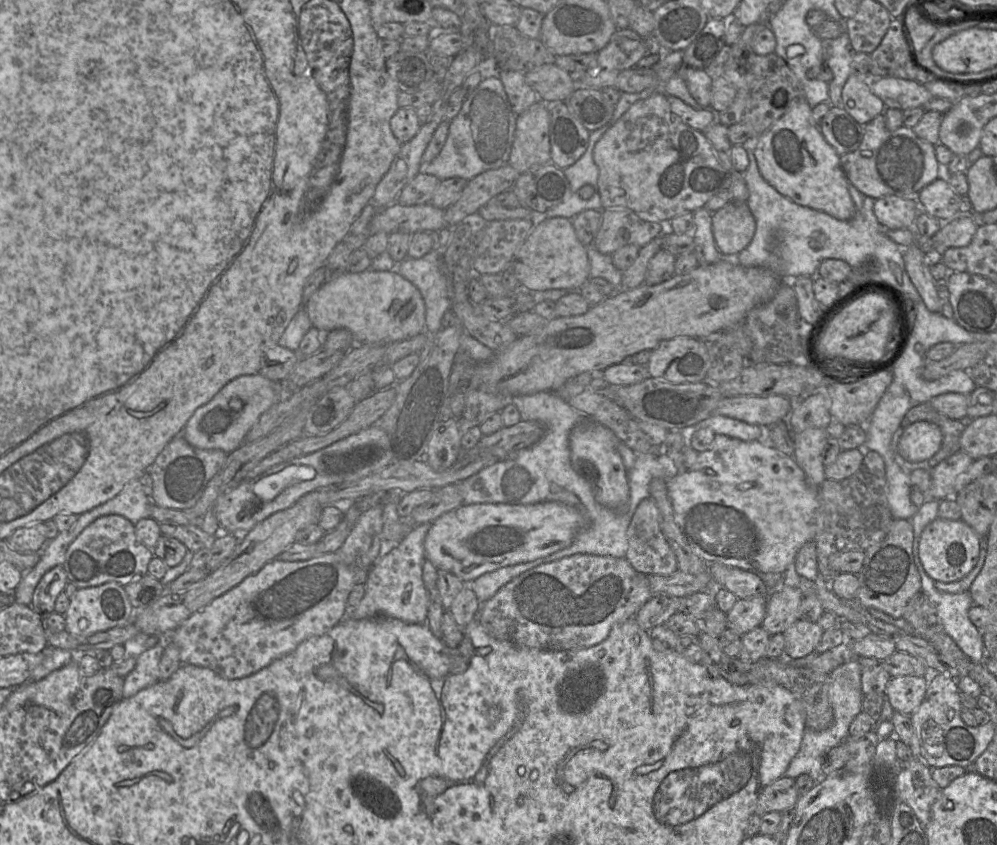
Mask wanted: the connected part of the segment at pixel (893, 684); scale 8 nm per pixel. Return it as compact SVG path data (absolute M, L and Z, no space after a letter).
M924 676L892 677L886 686L886 697L894 711L911 715L924 700L927 685Z

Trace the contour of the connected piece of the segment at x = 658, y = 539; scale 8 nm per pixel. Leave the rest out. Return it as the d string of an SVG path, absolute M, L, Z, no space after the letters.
M651 498L644 499L633 513L627 529L627 539L625 559L636 571L646 576L671 575L678 571L675 554L660 528L659 510Z

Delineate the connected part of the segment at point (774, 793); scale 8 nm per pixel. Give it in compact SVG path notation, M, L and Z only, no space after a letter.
M782 776L766 786L759 795L755 814L763 816L769 812L783 812L796 805L798 789L793 778Z

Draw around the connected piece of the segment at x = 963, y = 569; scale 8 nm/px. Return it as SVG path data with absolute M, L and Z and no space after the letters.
M936 518L922 531L918 555L926 574L933 581L951 583L962 579L976 565L980 551L980 536L964 521Z

